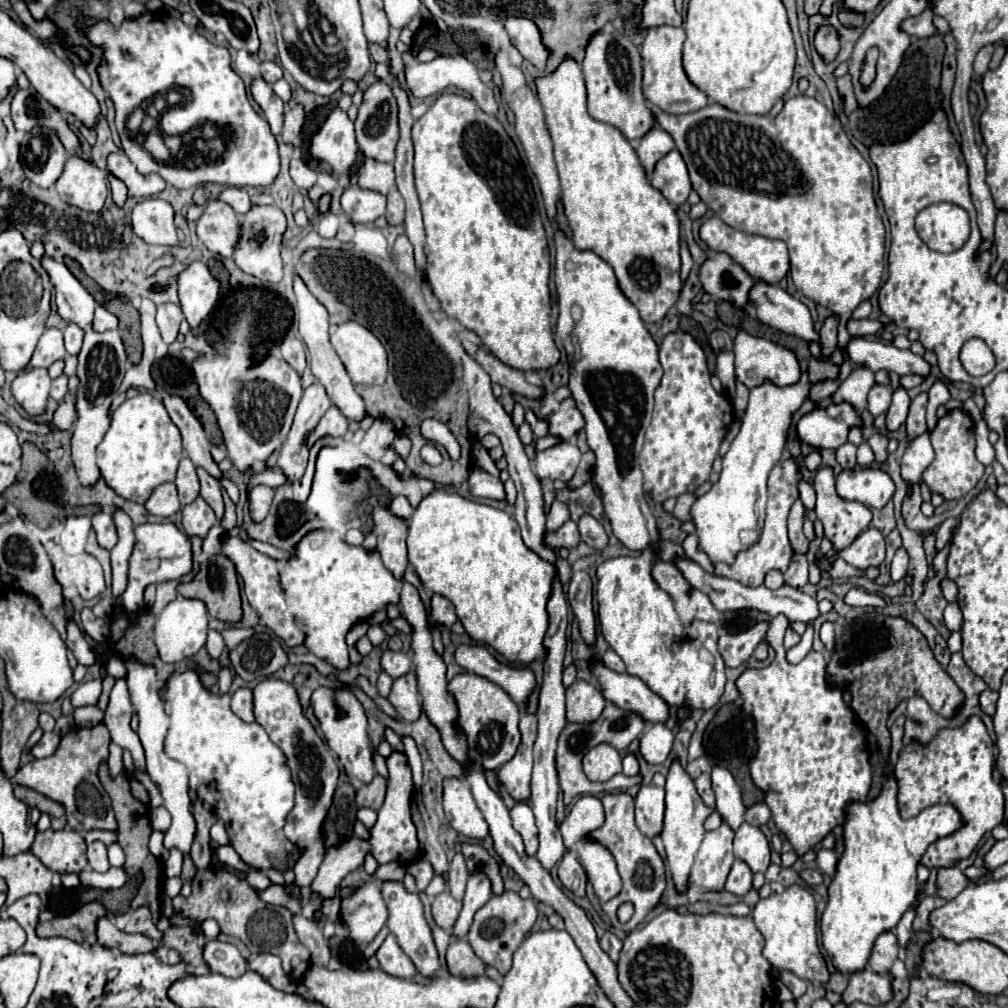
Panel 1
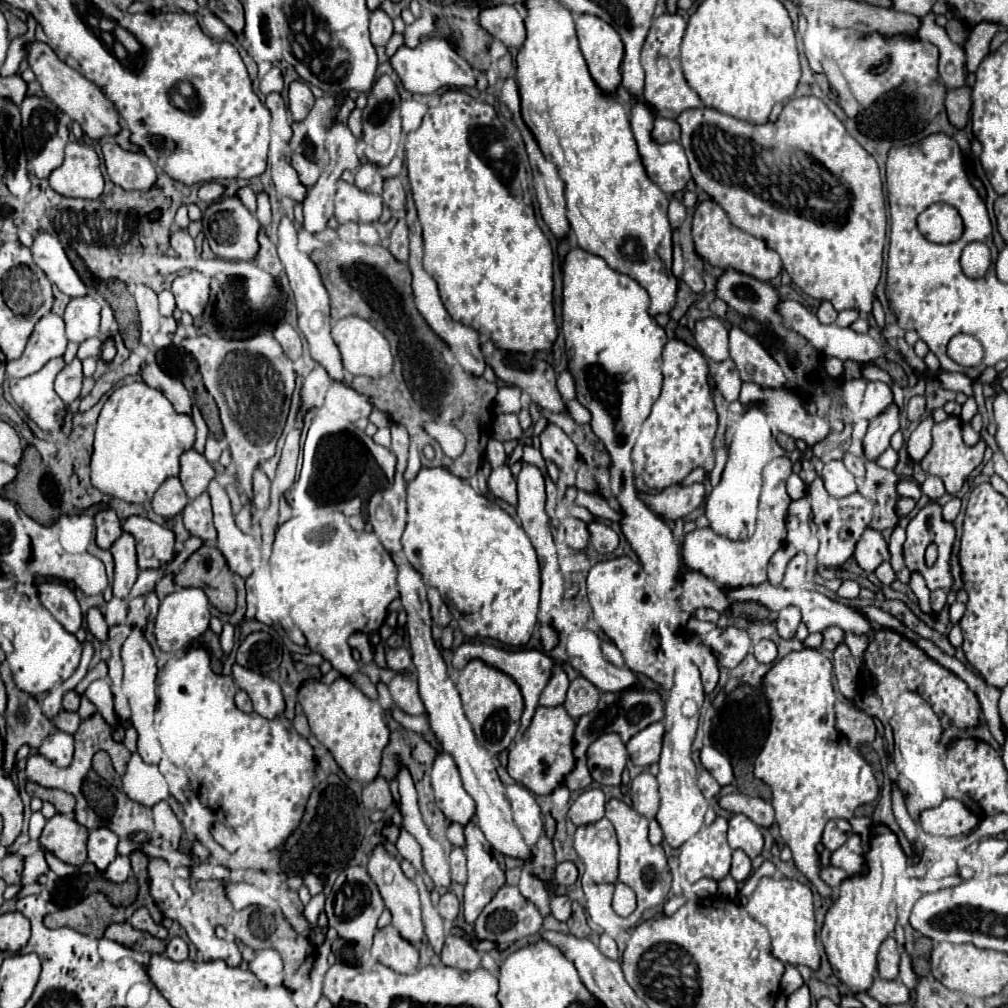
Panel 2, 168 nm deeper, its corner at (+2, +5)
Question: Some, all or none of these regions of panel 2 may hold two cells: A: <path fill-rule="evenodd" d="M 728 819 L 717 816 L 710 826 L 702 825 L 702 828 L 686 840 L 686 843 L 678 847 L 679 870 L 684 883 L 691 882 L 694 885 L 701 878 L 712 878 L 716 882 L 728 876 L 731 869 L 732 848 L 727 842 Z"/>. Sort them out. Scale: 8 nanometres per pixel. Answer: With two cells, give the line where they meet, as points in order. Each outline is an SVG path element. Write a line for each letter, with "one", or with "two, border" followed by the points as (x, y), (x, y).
A: one

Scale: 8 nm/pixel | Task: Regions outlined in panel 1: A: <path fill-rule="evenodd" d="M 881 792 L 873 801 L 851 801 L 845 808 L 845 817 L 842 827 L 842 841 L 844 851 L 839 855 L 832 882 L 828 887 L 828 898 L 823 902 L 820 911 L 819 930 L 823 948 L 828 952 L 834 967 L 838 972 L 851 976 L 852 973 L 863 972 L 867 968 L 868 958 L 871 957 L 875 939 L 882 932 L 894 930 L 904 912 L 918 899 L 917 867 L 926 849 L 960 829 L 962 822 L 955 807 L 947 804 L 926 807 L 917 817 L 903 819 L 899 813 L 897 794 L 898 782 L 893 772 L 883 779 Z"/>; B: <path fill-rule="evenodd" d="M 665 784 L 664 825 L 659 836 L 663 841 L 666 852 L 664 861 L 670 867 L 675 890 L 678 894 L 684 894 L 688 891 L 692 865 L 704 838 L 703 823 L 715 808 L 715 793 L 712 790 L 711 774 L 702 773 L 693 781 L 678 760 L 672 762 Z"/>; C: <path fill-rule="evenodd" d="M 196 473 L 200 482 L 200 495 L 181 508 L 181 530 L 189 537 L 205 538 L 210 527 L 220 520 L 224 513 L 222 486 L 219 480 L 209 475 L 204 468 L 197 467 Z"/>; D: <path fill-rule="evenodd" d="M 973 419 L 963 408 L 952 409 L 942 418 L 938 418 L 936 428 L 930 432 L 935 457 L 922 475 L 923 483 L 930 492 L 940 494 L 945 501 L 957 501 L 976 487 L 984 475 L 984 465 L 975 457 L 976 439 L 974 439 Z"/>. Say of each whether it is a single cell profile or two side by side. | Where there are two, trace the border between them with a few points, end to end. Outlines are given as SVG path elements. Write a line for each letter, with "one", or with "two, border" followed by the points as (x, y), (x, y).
A: one
B: two, border (693, 781), (693, 785), (701, 800), (713, 808)
C: two, border (199, 497), (211, 508), (217, 520)
D: one

